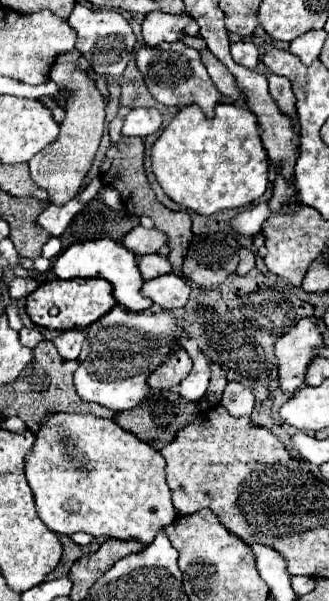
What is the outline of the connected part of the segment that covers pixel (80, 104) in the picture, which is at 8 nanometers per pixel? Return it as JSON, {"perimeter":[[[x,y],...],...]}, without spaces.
{"perimeter":[[[57,62],[51,68],[49,78],[63,82],[69,92],[69,100],[65,106],[67,116],[61,122],[59,138],[53,144],[49,144],[45,150],[35,154],[29,160],[29,168],[31,168],[31,178],[35,180],[35,184],[41,186],[43,190],[47,190],[51,204],[63,206],[79,194],[83,178],[87,176],[87,172],[93,164],[93,158],[97,154],[97,148],[99,148],[99,142],[101,142],[101,136],[105,130],[105,100],[99,94],[99,90],[95,88],[95,84],[89,80],[89,76],[85,76],[81,70],[77,70],[75,64]]]}

